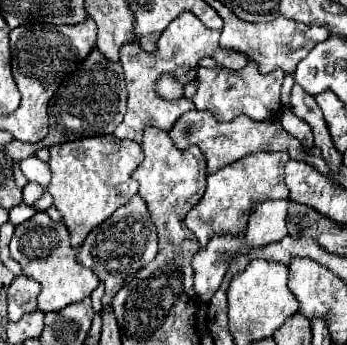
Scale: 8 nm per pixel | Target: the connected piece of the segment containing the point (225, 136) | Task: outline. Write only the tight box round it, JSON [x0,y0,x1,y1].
[168,111,330,175]

